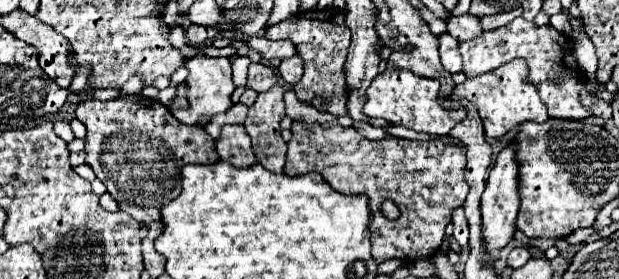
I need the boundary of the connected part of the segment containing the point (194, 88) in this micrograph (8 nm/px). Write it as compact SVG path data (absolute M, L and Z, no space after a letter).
M198 55L186 61L188 67L188 101L190 107L188 109L177 109L172 111L174 117L180 123L186 125L196 125L202 117L214 117L220 113L226 113L234 103L232 103L232 93L234 93L234 83L232 83L232 69L230 69L230 61L224 57L206 57L206 55Z

